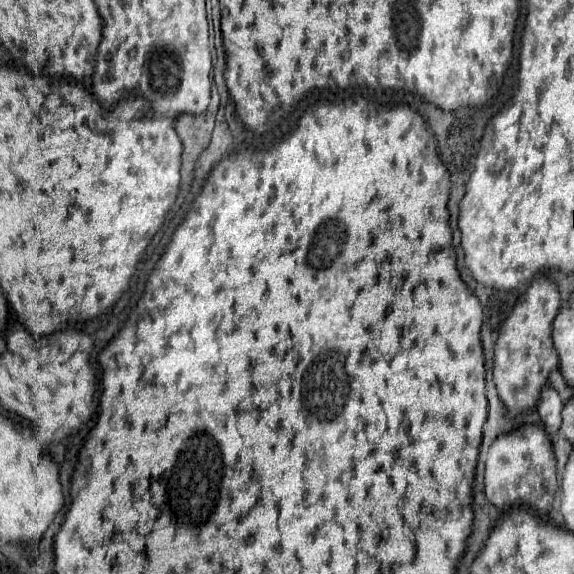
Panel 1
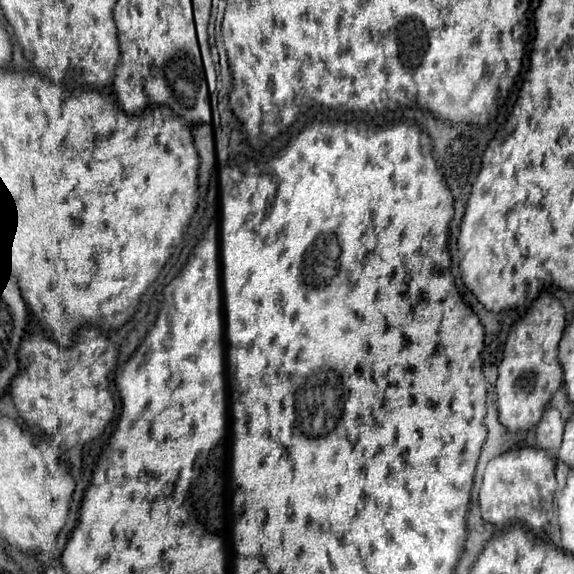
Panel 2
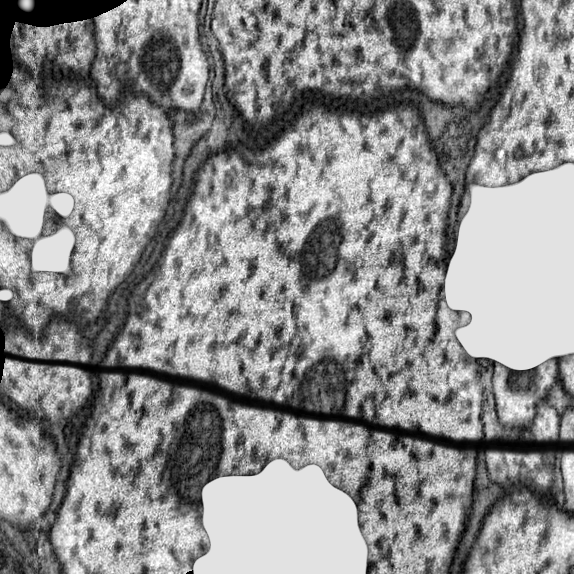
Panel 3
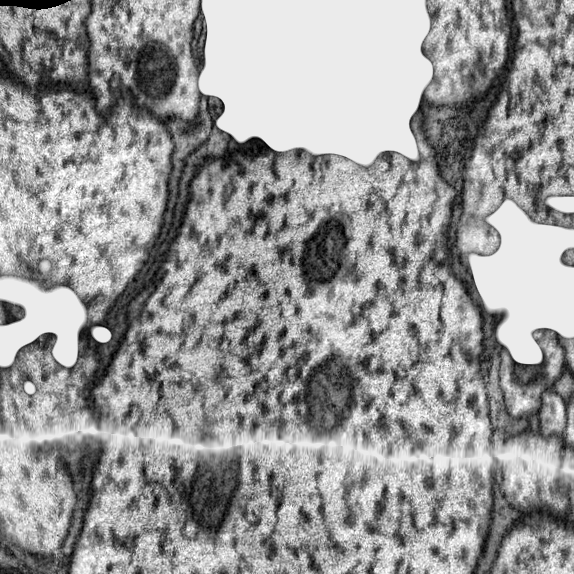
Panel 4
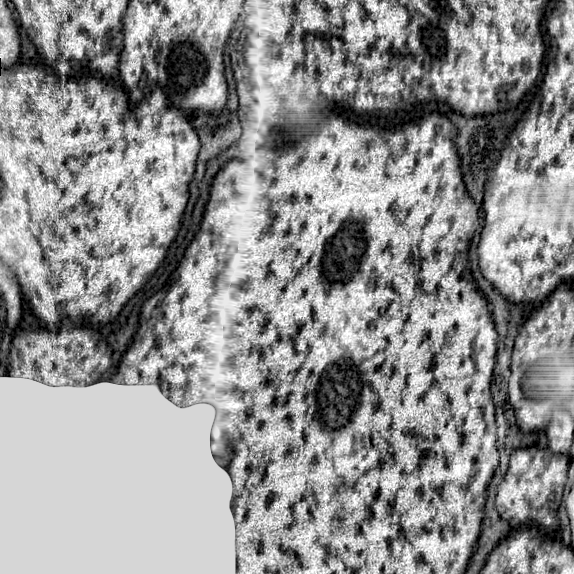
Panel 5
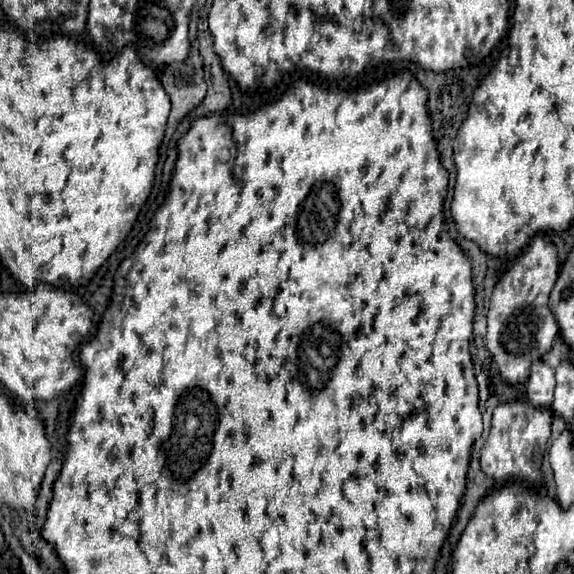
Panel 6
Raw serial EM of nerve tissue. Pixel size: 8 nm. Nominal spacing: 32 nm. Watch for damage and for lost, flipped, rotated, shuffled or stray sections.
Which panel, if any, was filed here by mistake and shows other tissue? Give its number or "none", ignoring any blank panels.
none

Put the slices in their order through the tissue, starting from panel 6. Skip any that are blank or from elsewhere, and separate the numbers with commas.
6, 5, 4, 3, 2, 1

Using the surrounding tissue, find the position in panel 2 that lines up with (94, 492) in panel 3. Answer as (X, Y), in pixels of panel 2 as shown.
(108, 516)

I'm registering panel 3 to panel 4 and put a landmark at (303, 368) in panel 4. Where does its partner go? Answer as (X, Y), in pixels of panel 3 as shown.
(297, 367)

